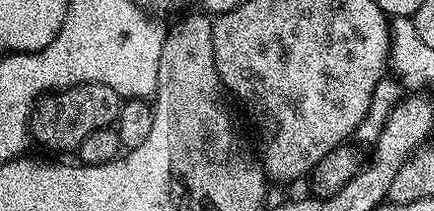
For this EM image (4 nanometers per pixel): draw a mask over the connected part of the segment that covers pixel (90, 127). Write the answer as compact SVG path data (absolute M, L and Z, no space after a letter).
M88 83L87 85L74 85L71 89L55 91L39 100L34 106L34 113L30 116L30 132L33 140L38 141L46 149L55 149L58 153L73 154L92 135L92 131L97 129L111 128L118 120L118 113L122 110L123 98L119 97L112 87L101 85L100 83Z

